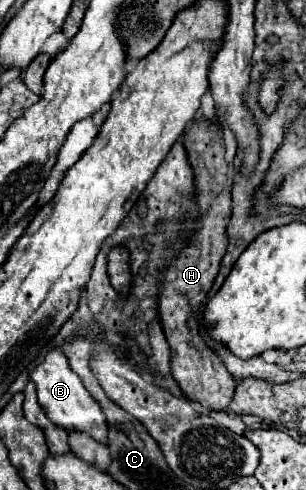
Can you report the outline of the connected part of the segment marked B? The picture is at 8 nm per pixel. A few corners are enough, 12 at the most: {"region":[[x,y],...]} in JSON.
{"region":[[52,348],[30,378],[46,416],[104,444],[96,400]]}

